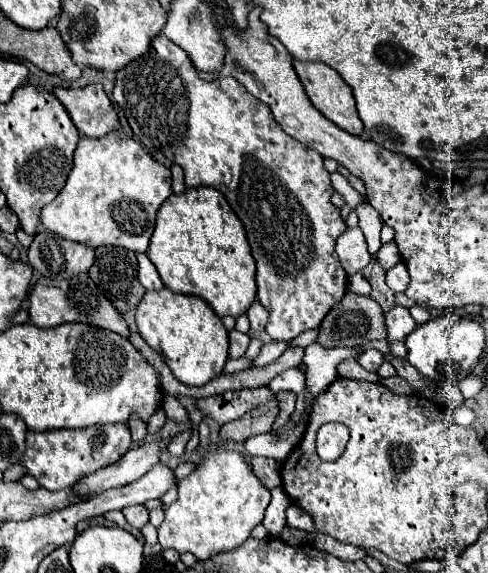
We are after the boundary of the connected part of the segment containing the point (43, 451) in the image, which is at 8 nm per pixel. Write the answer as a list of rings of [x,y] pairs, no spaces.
[[[127,424],[89,426],[79,430],[51,430],[51,432],[27,432],[27,450],[21,464],[27,468],[39,486],[47,490],[63,490],[75,486],[81,478],[93,474],[99,468],[115,464],[129,452],[133,440]]]

